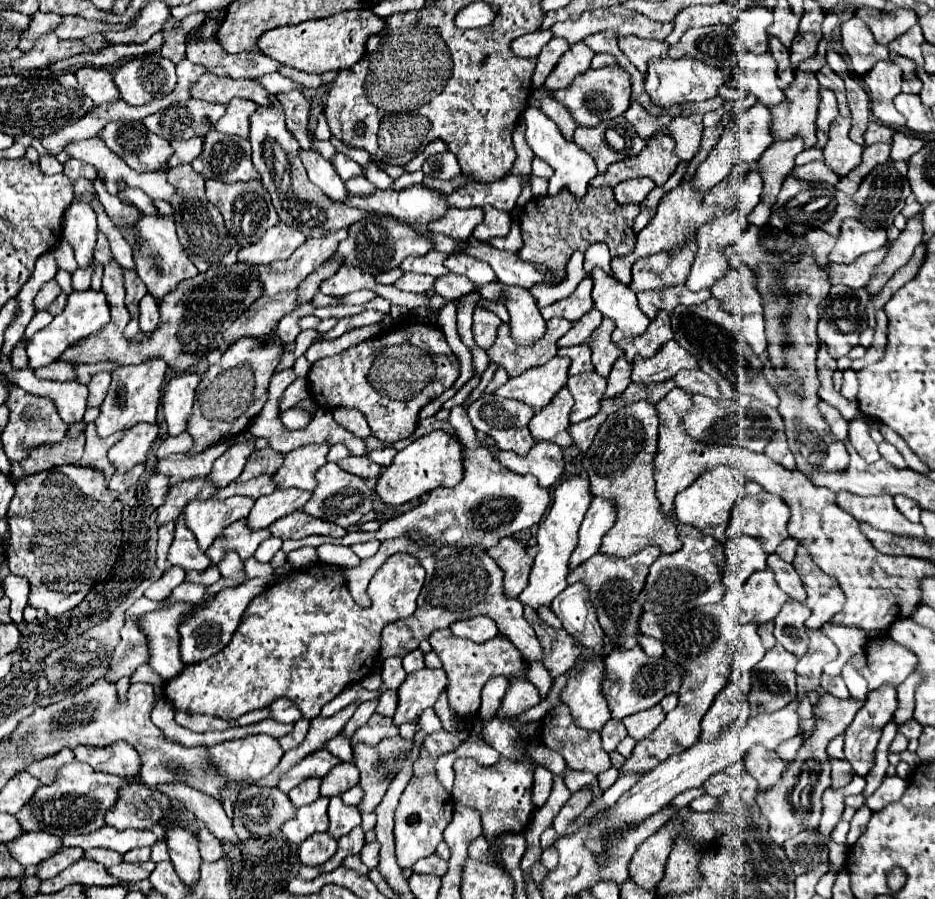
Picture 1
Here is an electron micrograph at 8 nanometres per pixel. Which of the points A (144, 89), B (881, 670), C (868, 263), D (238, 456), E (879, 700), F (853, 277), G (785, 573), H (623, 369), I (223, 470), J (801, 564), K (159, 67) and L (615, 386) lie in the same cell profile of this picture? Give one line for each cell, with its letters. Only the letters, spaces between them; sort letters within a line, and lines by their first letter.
A K
B
C F
D I
E
G
H L
J

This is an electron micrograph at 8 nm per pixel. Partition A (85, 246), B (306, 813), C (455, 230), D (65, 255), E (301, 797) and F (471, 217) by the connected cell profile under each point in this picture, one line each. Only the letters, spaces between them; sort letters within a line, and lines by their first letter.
A
B
C F
D
E

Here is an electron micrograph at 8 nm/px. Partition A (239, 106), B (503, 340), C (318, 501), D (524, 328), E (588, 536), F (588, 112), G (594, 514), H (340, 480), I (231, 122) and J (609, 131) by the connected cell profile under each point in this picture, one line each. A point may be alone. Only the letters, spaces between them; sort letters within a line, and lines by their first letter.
A I
B
C H
D
E G
F
J

